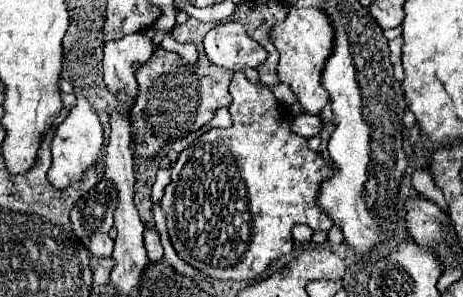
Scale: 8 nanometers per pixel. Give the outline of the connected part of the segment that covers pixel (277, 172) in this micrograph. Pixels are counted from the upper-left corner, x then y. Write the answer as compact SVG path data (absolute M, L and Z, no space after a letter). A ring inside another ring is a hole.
M224 22L224 24L218 24L216 28L212 28L212 30L206 34L206 38L204 38L204 52L206 52L206 56L210 58L210 61L215 60L215 65L222 65L233 72L235 70L232 84L230 84L230 94L232 94L232 98L234 98L232 104L230 104L230 112L232 112L234 124L232 124L230 128L226 128L226 130L210 130L210 132L202 134L198 140L194 140L194 142L180 154L180 158L178 158L176 164L172 166L172 182L166 186L166 194L164 194L164 198L162 198L160 204L162 204L162 210L164 210L164 214L166 214L168 236L170 236L170 240L172 240L172 246L176 248L178 256L180 256L186 264L194 266L196 270L200 270L202 274L206 274L206 276L210 276L210 278L220 278L220 280L254 280L254 278L260 276L274 260L278 260L282 254L290 254L290 252L292 252L292 228L294 228L296 224L306 224L306 226L310 226L314 232L322 230L322 224L328 224L328 230L332 228L330 220L326 222L326 214L322 214L322 210L318 210L318 206L314 206L314 194L318 192L318 186L330 176L330 166L324 164L324 160L320 158L320 154L316 154L316 152L312 152L312 150L308 148L306 138L296 136L296 134L292 134L292 132L288 130L288 114L286 114L286 110L282 110L282 104L278 104L278 102L274 100L272 92L270 92L268 88L264 88L264 86L256 86L256 84L252 84L252 82L246 80L244 70L247 67L257 69L266 59L266 50L246 34L246 30L244 30L244 26L242 26L240 22Z

